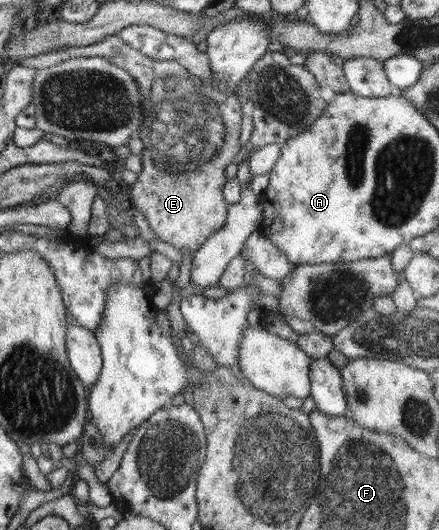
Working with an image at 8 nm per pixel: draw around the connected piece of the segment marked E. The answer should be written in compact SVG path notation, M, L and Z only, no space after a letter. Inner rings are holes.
M119 33L106 36L92 45L67 47L59 51L21 57L16 64L39 71L71 58L92 55L105 57L109 62L127 70L139 83L141 97L144 97L144 100L141 100L143 126L137 132L145 146L139 156L143 170L139 172L136 182L131 185L133 210L137 210L145 217L153 232L163 242L169 242L179 251L185 250L187 254L194 255L213 232L225 226L227 220L228 204L223 196L227 180L225 170L227 165L237 163L235 155L241 148L239 134L242 130L242 106L237 96L223 94L210 83L193 77L177 61L157 60L145 56L140 50L125 44Z

